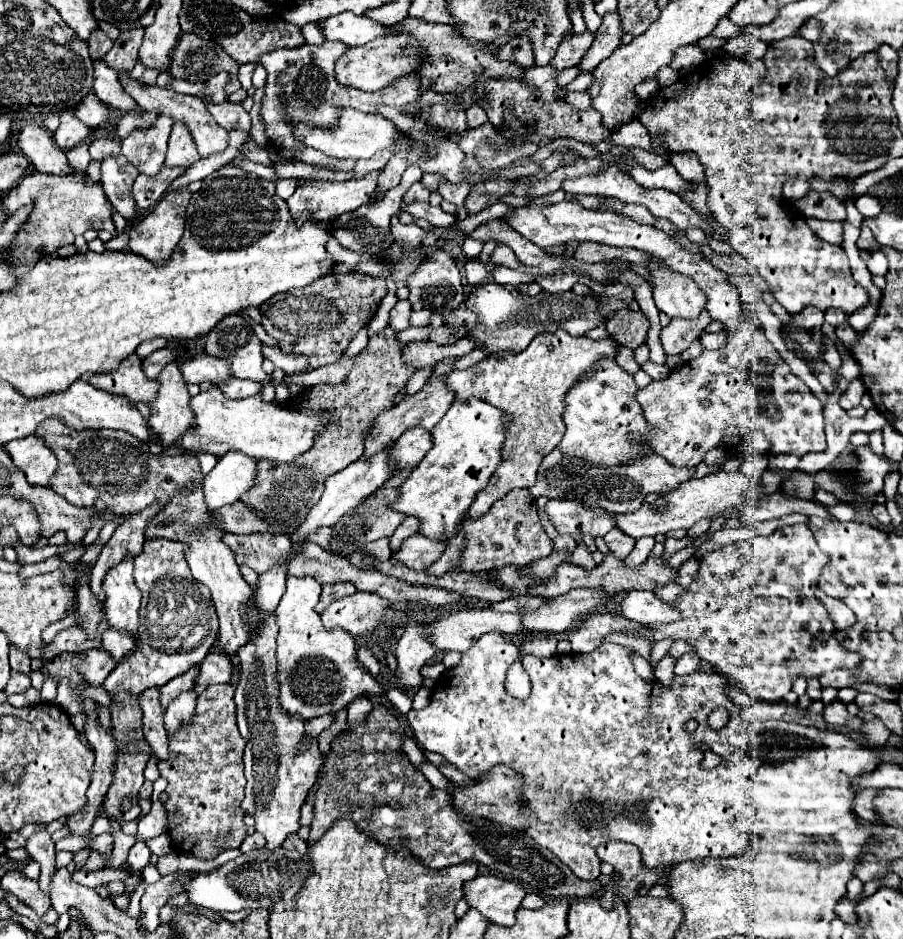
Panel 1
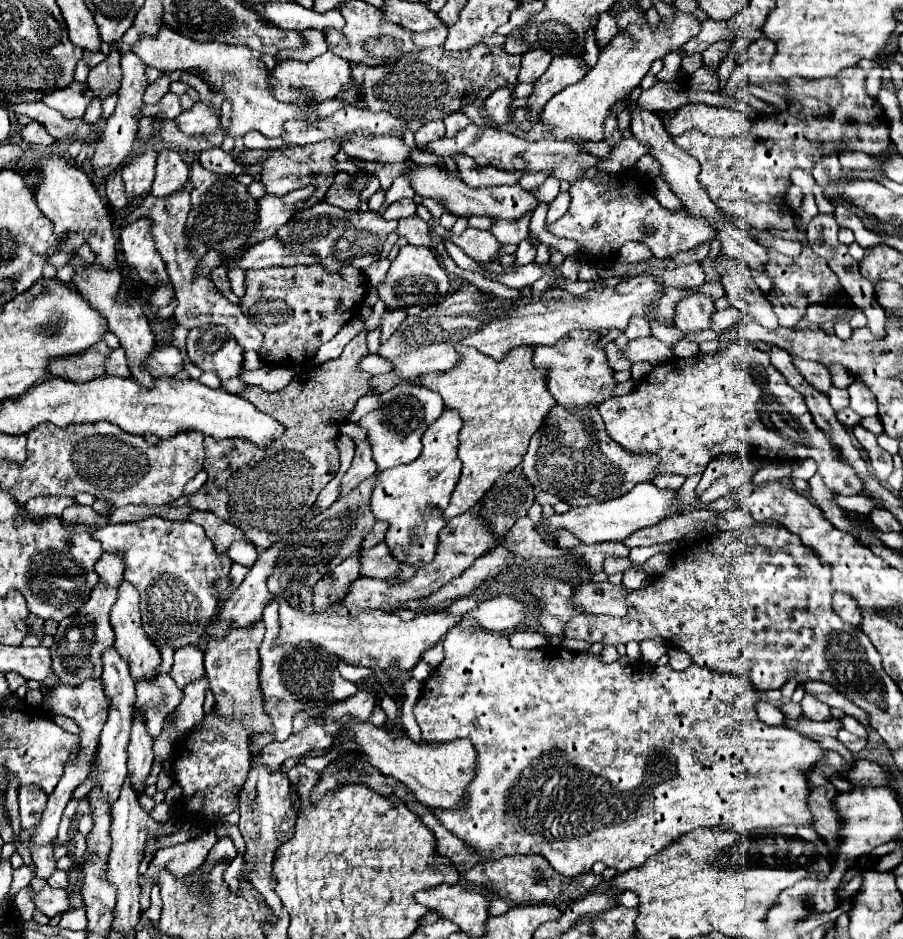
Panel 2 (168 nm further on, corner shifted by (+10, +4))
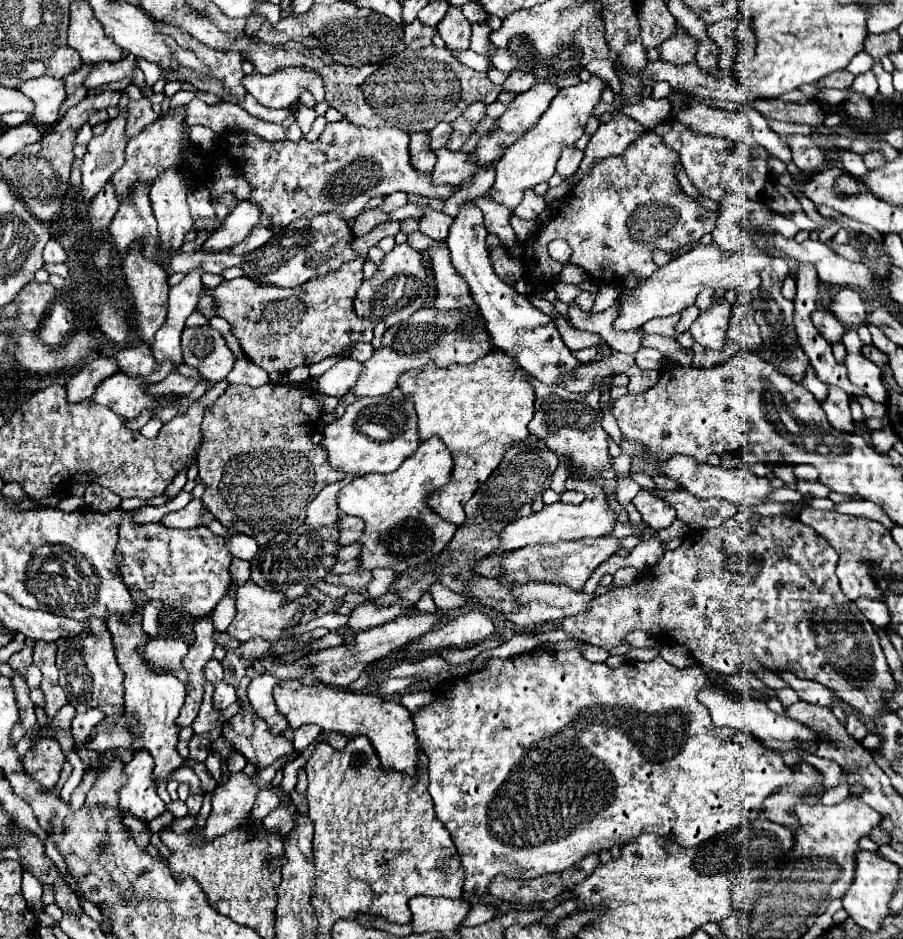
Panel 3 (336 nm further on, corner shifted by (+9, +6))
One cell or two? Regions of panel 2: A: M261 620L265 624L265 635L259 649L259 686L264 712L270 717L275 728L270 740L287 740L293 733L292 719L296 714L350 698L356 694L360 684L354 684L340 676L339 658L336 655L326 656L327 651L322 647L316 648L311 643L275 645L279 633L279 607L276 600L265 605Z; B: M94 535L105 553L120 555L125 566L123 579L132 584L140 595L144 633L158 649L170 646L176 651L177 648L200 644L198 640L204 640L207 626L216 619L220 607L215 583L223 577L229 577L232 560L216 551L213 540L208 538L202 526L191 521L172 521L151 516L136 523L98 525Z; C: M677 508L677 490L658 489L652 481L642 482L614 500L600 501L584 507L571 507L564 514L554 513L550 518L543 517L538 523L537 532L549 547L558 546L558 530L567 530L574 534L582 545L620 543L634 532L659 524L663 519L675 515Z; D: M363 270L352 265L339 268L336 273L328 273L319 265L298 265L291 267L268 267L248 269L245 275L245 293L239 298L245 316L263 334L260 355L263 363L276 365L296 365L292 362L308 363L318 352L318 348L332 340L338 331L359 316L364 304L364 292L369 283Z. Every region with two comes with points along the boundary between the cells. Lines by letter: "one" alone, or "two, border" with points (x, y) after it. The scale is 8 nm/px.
A: one
B: one
C: one
D: one

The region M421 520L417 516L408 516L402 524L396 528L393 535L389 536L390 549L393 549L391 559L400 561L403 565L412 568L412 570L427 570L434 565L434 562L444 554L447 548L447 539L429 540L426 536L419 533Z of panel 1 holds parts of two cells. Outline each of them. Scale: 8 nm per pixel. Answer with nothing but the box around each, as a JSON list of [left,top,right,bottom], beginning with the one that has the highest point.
[[389,516,421,552],[391,533,447,570]]

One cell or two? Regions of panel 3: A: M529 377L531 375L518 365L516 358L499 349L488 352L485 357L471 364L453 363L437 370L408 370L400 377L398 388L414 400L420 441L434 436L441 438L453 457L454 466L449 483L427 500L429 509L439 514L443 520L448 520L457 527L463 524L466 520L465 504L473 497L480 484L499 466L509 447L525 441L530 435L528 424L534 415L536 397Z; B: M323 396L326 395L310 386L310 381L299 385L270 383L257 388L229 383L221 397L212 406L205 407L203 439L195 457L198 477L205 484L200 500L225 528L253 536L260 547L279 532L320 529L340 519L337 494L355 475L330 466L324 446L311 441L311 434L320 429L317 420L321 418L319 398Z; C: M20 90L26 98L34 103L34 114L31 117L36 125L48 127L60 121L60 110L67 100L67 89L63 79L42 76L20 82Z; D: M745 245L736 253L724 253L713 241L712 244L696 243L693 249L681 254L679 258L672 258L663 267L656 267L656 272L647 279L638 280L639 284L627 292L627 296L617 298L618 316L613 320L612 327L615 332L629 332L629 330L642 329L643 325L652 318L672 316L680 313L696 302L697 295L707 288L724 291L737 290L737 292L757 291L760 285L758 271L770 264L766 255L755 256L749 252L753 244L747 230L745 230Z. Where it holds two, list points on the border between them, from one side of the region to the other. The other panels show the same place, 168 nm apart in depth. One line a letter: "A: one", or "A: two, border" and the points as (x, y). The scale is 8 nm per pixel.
A: one
B: two, border (346, 474), (341, 479), (325, 485), (307, 505), (304, 519), (305, 527)
C: one
D: one

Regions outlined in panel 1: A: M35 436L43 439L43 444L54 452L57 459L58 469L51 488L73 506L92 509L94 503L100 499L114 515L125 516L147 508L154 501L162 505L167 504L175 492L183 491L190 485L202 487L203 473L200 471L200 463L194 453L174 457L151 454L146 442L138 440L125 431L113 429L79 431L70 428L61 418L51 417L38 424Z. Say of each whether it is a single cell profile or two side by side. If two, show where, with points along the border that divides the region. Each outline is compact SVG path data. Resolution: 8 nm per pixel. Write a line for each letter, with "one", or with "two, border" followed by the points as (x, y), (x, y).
A: one

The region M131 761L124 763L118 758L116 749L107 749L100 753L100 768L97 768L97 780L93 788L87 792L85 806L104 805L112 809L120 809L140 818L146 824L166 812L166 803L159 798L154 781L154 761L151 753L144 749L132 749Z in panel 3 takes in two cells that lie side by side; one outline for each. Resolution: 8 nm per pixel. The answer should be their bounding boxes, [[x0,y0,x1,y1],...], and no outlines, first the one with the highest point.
[[85,749,126,809],[118,749,166,824]]

